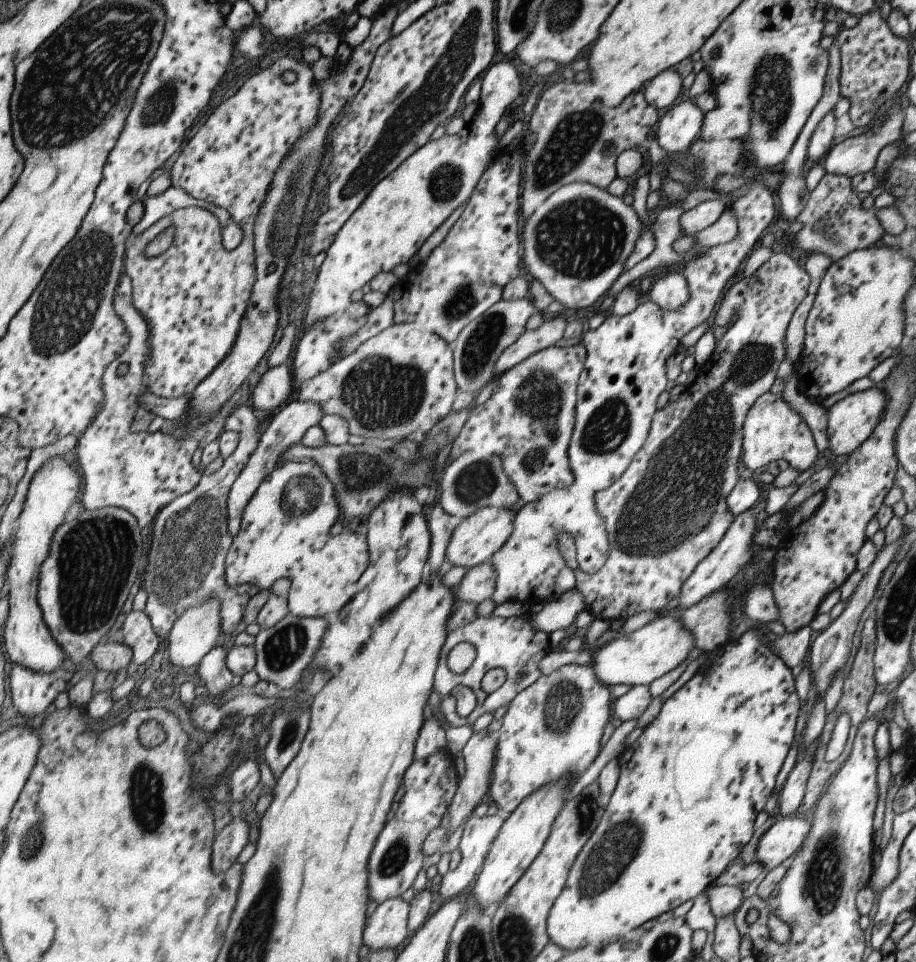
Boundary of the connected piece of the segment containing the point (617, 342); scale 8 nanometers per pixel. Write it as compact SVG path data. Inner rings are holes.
M642 299L637 305L635 310L632 310L629 314L623 316L615 316L613 314L607 313L603 322L593 330L588 330L583 334L581 343L585 347L586 355L583 361L583 368L578 376L578 381L576 382L576 401L574 406L574 425L570 434L570 439L568 440L568 463L575 477L575 482L571 483L569 491L575 490L575 498L577 496L587 496L591 498L591 494L595 494L597 491L601 491L607 488L612 482L615 482L616 478L619 478L623 474L623 471L629 466L632 461L634 454L641 448L645 437L650 429L650 422L653 413L656 411L655 404L657 404L657 396L665 390L667 386L666 377L666 360L676 352L678 346L678 340L673 339L666 335L662 330L662 326L659 322L658 314L660 313L660 308L651 300Z

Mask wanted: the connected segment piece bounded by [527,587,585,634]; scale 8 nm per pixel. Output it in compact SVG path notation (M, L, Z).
M573 587L557 600L549 601L540 612L527 617L536 629L549 634L567 628L575 620L576 614L584 610L584 606L583 595Z

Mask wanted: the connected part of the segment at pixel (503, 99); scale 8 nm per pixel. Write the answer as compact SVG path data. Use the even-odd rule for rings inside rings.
M513 59L490 66L481 79L480 110L467 126L457 134L444 134L429 141L369 193L338 232L319 267L302 328L313 326L319 318L328 315L329 308L340 312L351 302L355 290L370 284L378 274L391 272L397 264L409 262L439 224L457 206L465 204L479 176L497 152L497 138L493 134L495 123L523 98L522 83Z

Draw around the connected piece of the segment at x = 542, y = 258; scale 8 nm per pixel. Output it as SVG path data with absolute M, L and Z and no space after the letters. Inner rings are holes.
M574 182L552 192L526 218L523 226L520 258L525 270L539 281L545 290L565 308L575 308L581 314L583 308L591 306L599 296L606 294L611 282L619 276L623 262L632 251L633 244L641 232L637 213L623 203L622 197L614 197L606 189L591 183Z

